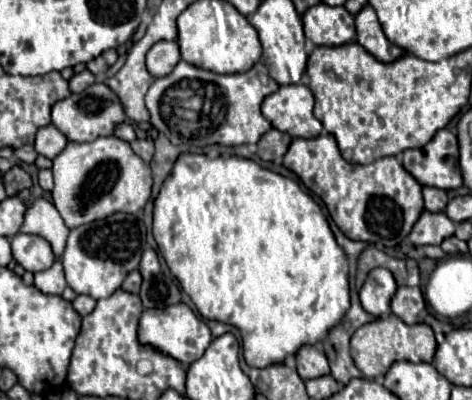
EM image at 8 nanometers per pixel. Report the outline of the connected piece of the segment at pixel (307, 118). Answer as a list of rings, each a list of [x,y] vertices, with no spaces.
[[[283,85],[267,95],[261,111],[271,125],[291,137],[317,137],[323,131],[321,121],[313,115],[313,93],[307,85]]]

